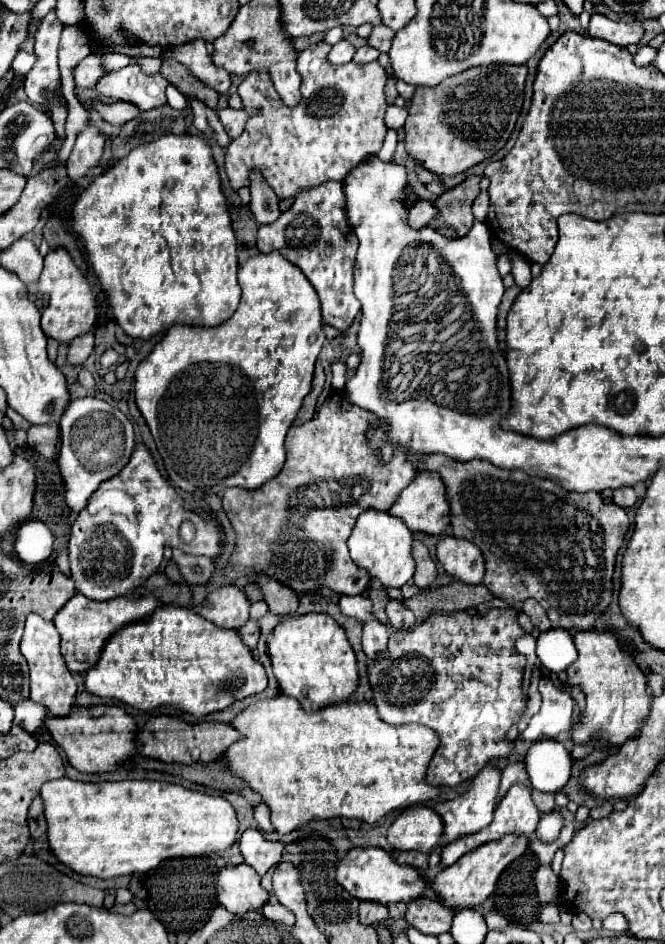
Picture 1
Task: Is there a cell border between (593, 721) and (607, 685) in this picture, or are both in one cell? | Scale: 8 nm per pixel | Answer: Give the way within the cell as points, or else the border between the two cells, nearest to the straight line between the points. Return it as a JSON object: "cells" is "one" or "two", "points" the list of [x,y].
{"cells":"one","points":[[594,721]]}

